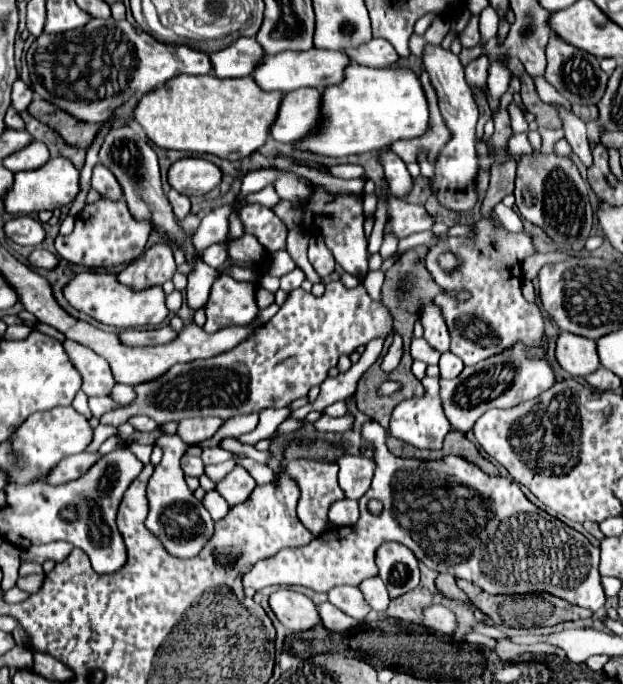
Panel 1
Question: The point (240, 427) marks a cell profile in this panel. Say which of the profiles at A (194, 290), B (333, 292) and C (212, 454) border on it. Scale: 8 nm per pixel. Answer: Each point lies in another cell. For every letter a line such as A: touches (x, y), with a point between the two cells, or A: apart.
A: apart
B: touches (242, 414)
C: touches (211, 446)

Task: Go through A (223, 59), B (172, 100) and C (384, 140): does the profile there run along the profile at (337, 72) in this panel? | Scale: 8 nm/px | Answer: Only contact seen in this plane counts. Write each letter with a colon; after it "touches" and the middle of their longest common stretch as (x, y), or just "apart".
A: touches (256, 64)
B: touches (262, 88)
C: touches (338, 82)

